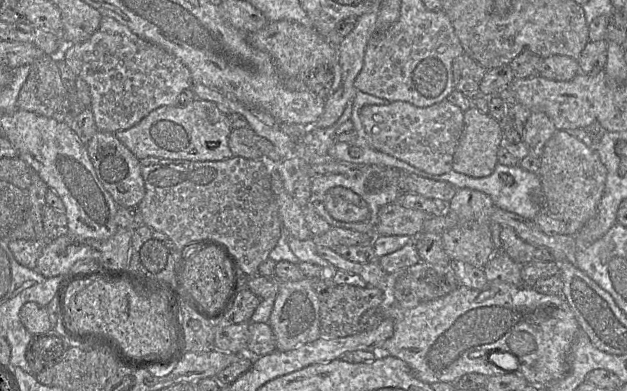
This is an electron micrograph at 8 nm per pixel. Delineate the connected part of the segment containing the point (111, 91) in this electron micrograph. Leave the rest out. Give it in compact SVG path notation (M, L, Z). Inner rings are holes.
M102 16L99 28L88 40L63 46L60 57L77 77L88 84L90 108L100 131L115 133L126 130L161 106L177 106L180 93L193 84L190 71L178 58L160 46L138 37L127 26L108 16Z

